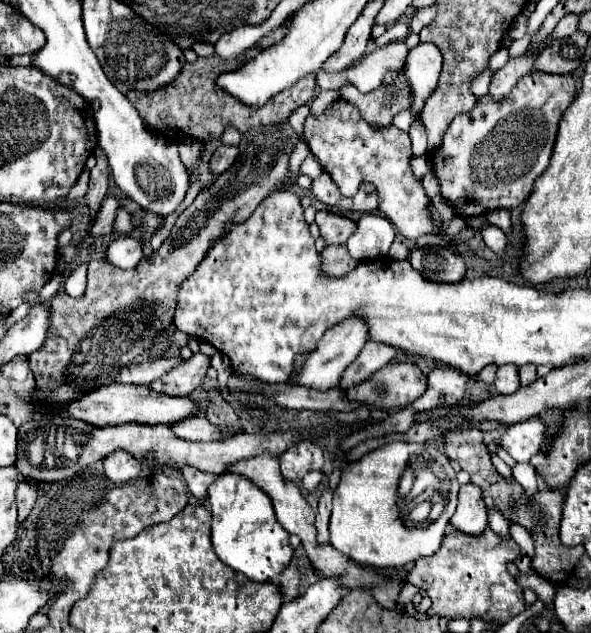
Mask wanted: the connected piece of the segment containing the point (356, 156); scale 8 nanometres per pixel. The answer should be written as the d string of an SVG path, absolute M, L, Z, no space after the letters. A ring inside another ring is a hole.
M334 100L322 116L308 116L304 124L304 138L320 166L332 176L344 196L354 196L360 182L372 182L378 190L382 214L394 224L394 228L408 240L416 240L424 234L442 234L442 226L434 224L430 214L430 198L410 170L410 136L408 132L388 126L382 132L374 132L370 124L360 116L358 108L346 100Z

